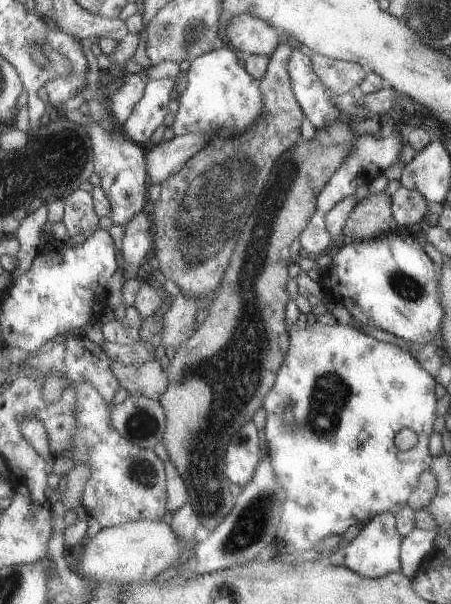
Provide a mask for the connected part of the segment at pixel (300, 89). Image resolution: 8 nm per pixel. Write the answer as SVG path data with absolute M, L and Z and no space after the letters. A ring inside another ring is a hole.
M295 50L291 55L288 70L302 114L313 128L317 130L335 122L339 112L331 104L330 92L322 86L321 80L311 66L310 58Z

